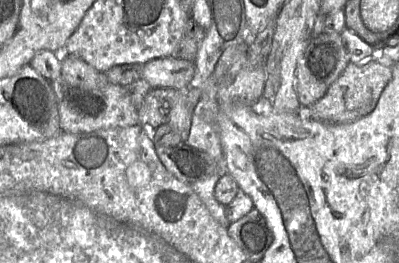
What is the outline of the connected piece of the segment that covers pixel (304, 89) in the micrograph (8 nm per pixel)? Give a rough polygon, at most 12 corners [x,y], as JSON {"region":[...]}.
{"region":[[341,33],[311,38],[296,69],[301,108],[321,99],[349,63]]}

